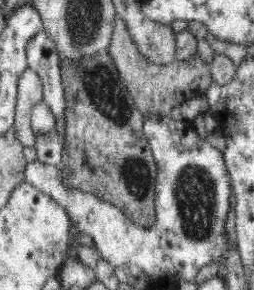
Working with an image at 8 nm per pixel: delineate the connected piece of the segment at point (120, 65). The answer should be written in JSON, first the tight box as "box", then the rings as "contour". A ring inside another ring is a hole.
{"box":[108,17,212,119],"contour":[[[115,17],[114,34],[109,45],[108,53],[112,62],[119,72],[120,78],[126,83],[126,88],[132,95],[132,100],[136,108],[140,110],[143,119],[156,115],[157,117],[171,117],[173,107],[179,106],[180,103],[204,96],[205,89],[212,83],[210,79],[211,71],[199,53],[196,53],[190,62],[180,62],[174,60],[166,66],[159,66],[146,60],[138,52],[136,44],[130,38],[128,26],[124,24],[122,18]]]}

